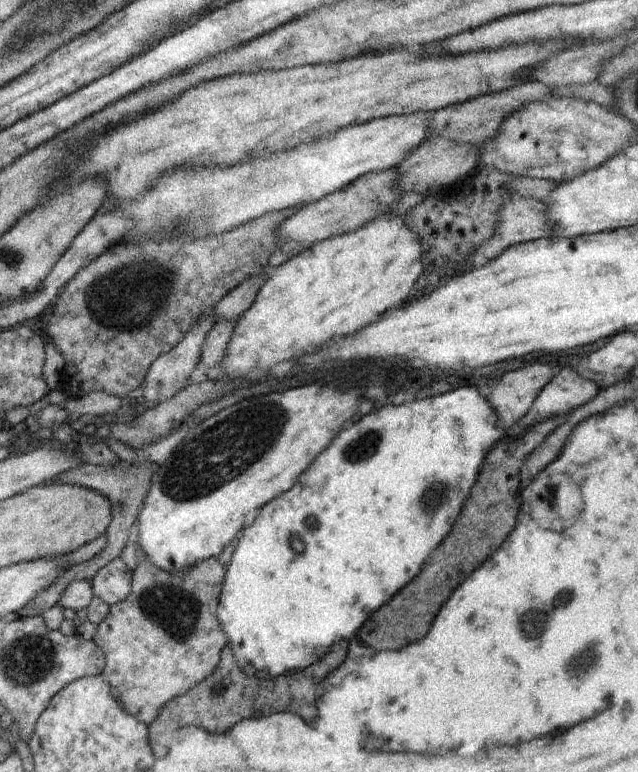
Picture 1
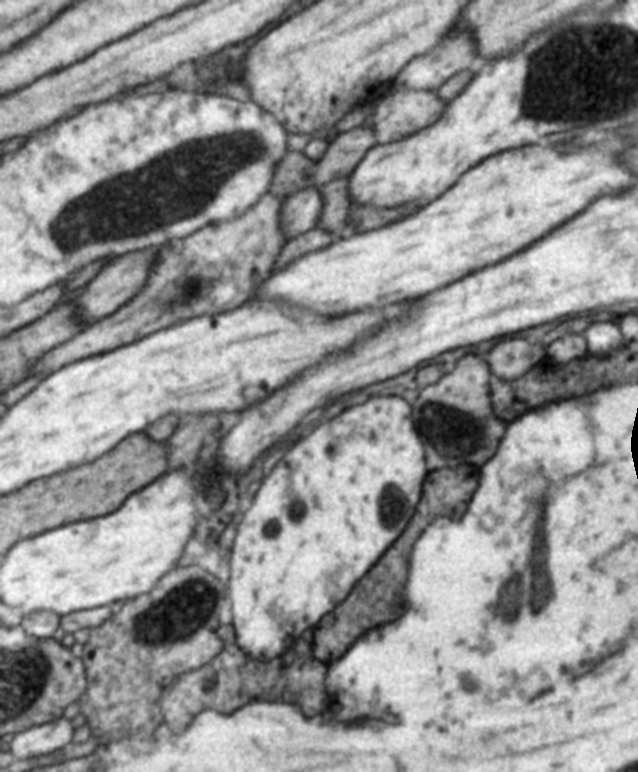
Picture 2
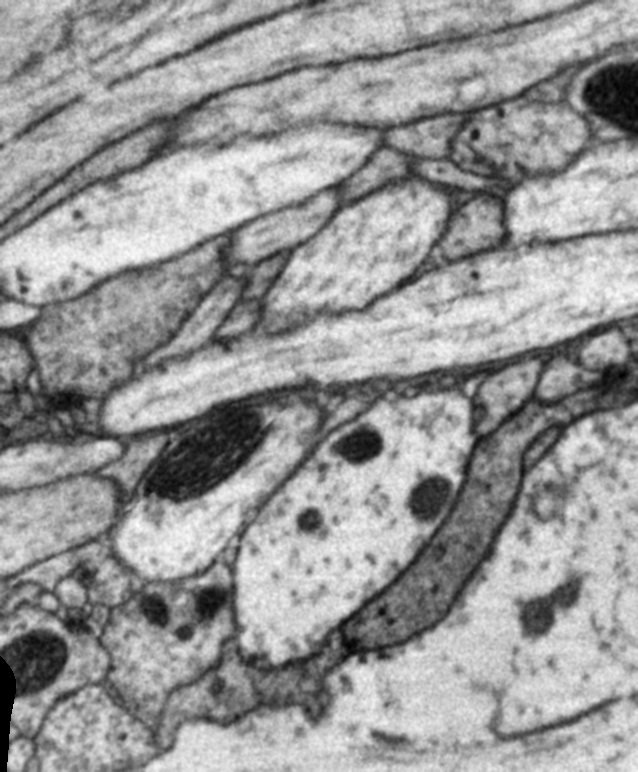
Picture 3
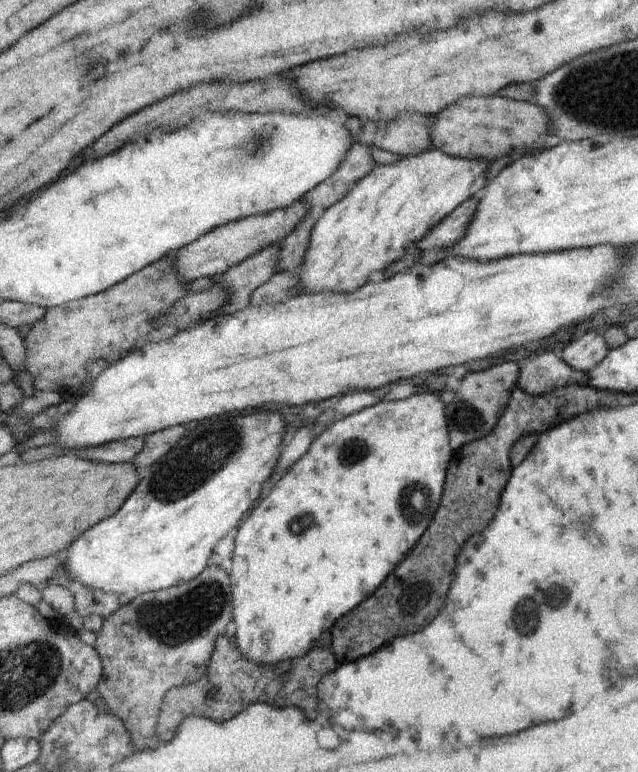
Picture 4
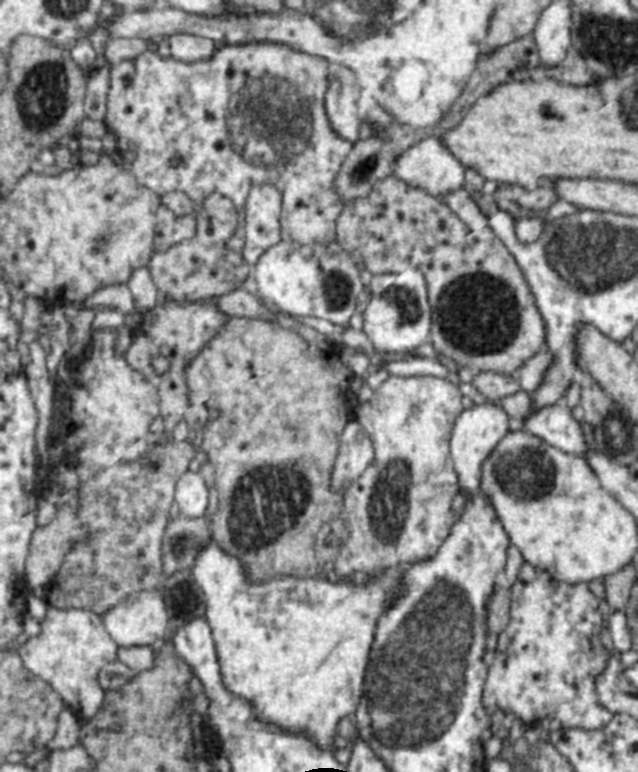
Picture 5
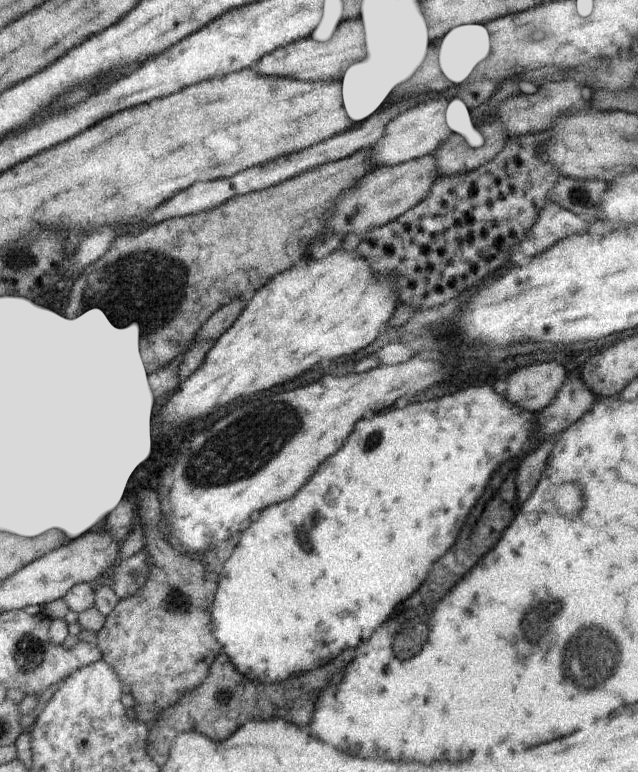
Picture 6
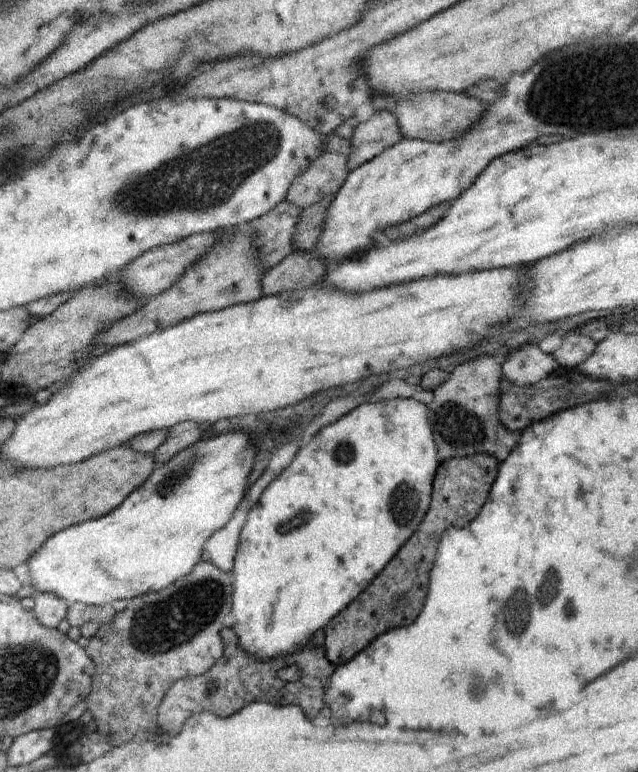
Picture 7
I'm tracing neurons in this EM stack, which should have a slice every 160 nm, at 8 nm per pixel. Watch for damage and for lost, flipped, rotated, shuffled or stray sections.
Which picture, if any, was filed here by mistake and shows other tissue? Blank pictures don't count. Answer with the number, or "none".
5

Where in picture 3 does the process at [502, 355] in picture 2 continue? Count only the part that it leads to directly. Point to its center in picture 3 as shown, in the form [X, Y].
[563, 377]

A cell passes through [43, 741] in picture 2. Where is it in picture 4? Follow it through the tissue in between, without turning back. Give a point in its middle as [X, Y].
[15, 753]

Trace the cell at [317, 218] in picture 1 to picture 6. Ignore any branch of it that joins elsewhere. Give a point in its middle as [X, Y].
[387, 193]

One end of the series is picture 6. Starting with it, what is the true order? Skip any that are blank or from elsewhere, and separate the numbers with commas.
6, 1, 3, 4, 7, 2

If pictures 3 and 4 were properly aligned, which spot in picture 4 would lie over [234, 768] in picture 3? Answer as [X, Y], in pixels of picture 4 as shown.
[229, 771]

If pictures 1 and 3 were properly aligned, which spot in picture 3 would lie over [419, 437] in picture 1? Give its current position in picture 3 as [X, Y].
[424, 434]

